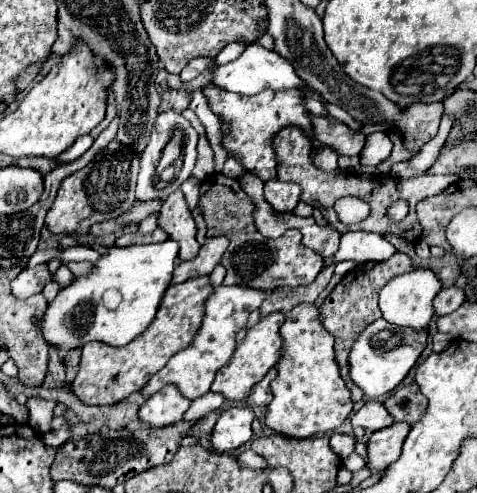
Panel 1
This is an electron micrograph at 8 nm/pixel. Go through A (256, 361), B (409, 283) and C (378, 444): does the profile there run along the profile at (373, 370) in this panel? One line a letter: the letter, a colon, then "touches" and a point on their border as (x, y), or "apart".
A: apart
B: touches (403, 326)
C: apart

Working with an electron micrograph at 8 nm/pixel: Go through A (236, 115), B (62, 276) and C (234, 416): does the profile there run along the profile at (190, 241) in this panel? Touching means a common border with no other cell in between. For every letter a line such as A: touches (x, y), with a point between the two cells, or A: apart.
A: apart
B: apart
C: apart

